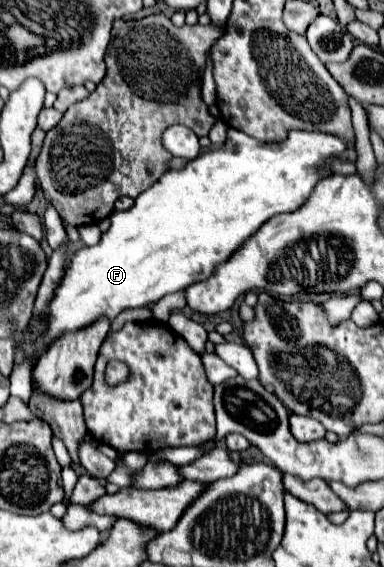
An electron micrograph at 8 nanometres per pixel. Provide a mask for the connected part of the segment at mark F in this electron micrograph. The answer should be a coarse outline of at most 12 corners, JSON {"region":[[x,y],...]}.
{"region":[[332,133],[222,147],[112,213],[50,301],[62,331],[208,279],[322,179]]}

